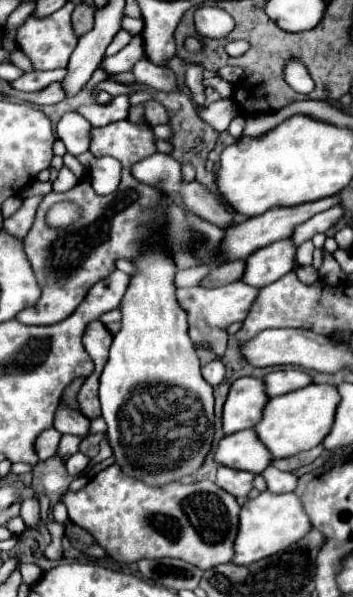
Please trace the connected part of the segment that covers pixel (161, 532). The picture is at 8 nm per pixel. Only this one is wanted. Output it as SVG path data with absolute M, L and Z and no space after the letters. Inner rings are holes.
M117 464L101 470L85 488L71 492L67 490L61 496L61 502L69 510L69 518L75 526L89 532L95 542L117 562L137 562L141 558L179 558L201 570L209 570L217 564L233 560L233 540L239 528L239 510L237 500L209 480L195 484L167 484L161 488L147 486L141 480L125 476Z

